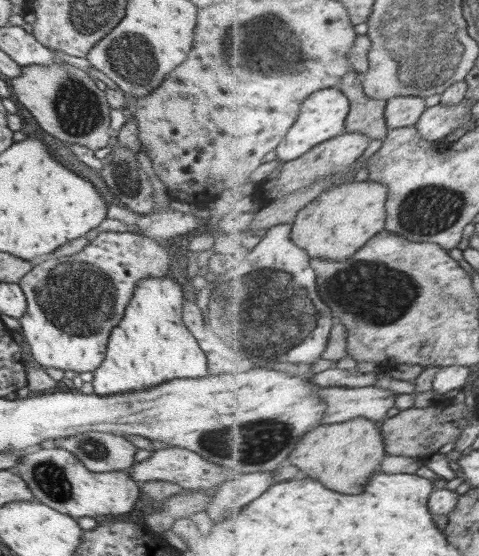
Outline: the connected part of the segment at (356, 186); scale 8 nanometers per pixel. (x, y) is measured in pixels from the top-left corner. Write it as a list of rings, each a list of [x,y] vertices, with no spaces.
[[[348,180],[321,193],[310,205],[297,213],[292,238],[311,258],[346,261],[362,249],[376,234],[383,232],[387,220],[386,202],[389,187],[379,181]]]

